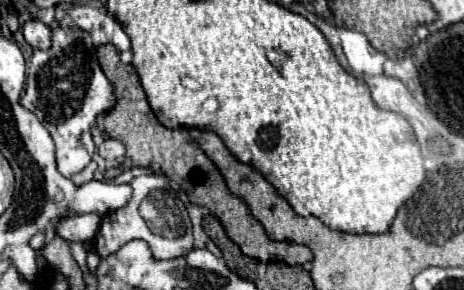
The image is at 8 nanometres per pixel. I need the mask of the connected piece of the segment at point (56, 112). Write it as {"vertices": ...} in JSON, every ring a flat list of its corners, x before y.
{"vertices":[[58,27,52,31,52,45,46,51,34,49,30,67,26,71,24,99,20,99,26,109,30,109,38,121,50,131,56,143,56,163,64,177,72,177,82,171,94,153,92,125,98,113,108,111,116,103,112,83,104,75,98,59,96,47,92,45,90,33,78,27]]}

